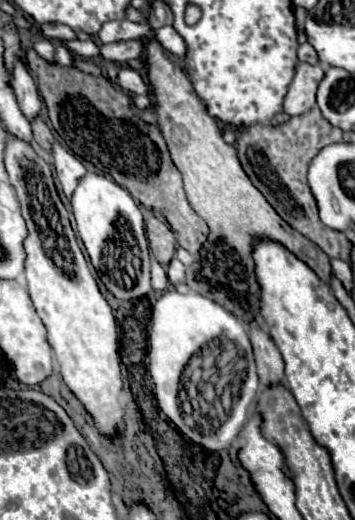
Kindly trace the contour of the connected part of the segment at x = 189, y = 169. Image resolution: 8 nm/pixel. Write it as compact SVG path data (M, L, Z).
M150 41L146 45L146 65L148 81L154 91L158 127L168 143L174 165L182 173L186 197L192 209L210 227L208 241L202 245L196 263L186 269L186 285L190 291L214 299L214 303L226 307L226 311L242 319L246 325L258 317L260 327L266 329L266 321L260 315L262 293L258 291L258 277L254 275L254 259L250 255L250 251L254 251L254 239L274 239L276 243L282 243L286 251L302 259L324 283L330 283L332 279L330 259L316 243L298 235L298 231L294 231L250 183L238 161L236 147L224 141L216 119L206 115L202 99L194 95L194 87L184 75L180 63L174 61L158 41Z

